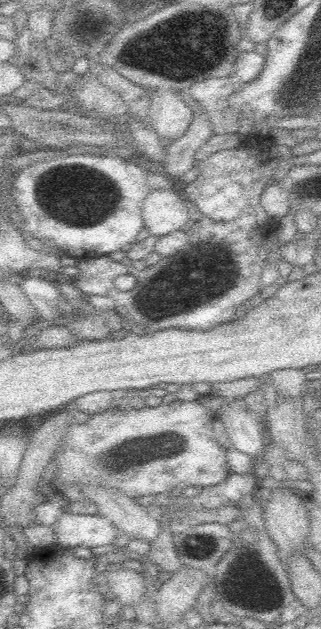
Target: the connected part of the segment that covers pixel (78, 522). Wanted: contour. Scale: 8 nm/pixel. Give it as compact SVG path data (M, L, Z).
M90 510L92 514L62 514L54 526L57 544L66 549L68 546L86 546L96 548L113 545L120 533L112 521L104 518L98 512Z

